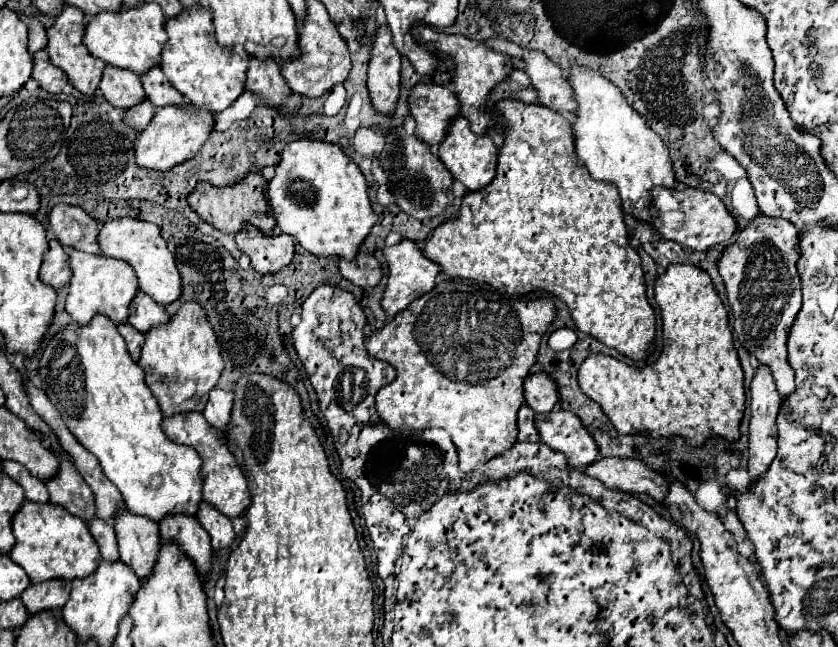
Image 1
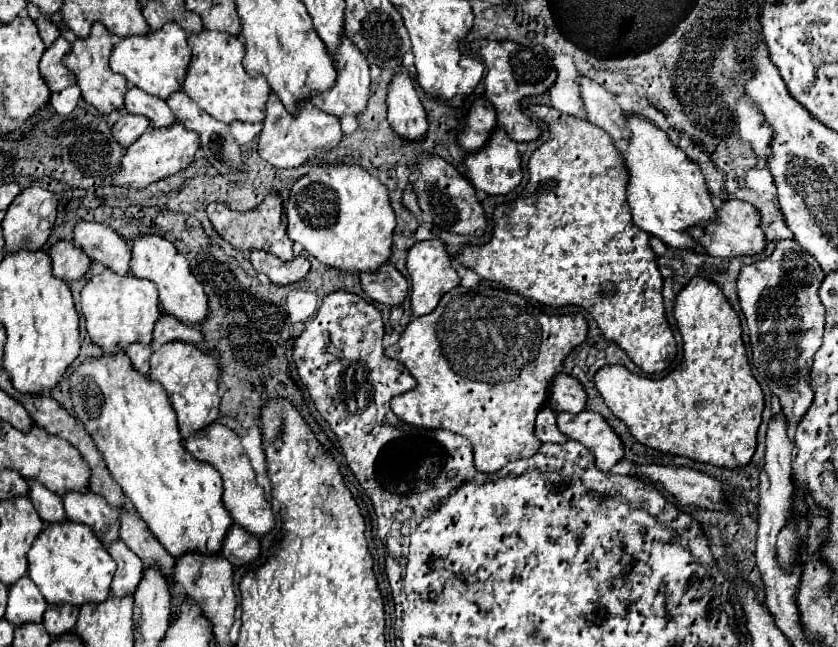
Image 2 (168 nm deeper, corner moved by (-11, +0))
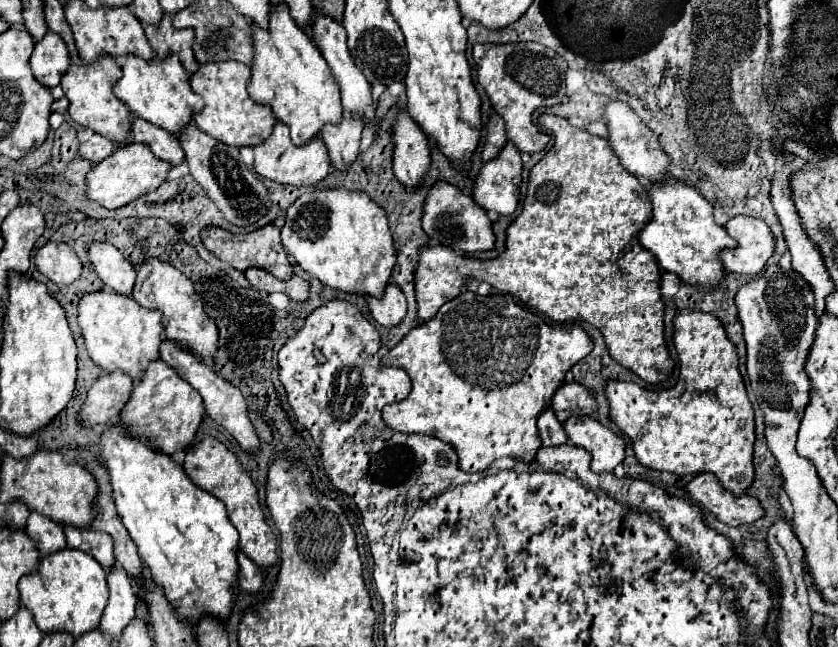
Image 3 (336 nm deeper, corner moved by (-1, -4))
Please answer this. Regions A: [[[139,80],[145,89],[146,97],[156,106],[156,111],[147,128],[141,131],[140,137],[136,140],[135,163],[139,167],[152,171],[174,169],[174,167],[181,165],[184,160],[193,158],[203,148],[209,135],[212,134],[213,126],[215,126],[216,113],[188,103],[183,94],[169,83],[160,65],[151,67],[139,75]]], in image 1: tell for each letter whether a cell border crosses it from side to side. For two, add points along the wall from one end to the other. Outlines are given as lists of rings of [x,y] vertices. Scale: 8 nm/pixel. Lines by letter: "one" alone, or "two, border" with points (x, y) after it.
A: two, border (187, 102), (184, 105), (168, 103), (156, 107)

